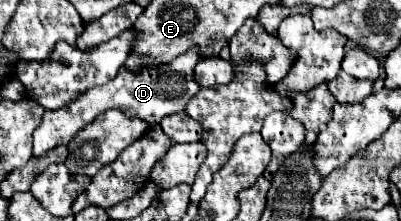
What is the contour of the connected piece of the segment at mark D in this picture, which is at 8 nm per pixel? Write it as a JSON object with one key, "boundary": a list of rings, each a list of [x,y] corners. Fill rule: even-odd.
{"boundary":[[[193,47],[187,53],[179,55],[173,63],[169,65],[161,65],[161,67],[147,67],[141,69],[139,73],[131,73],[125,67],[117,73],[117,77],[105,85],[87,89],[85,93],[81,93],[81,97],[77,97],[75,101],[71,101],[69,105],[57,109],[57,111],[45,111],[41,125],[35,129],[33,133],[33,155],[41,157],[45,155],[49,149],[55,149],[57,145],[69,145],[69,141],[73,139],[73,135],[77,131],[81,131],[85,125],[93,123],[93,119],[107,111],[107,109],[121,109],[127,117],[139,117],[147,123],[159,123],[165,115],[173,115],[185,109],[185,105],[189,103],[189,99],[201,89],[197,85],[197,81],[193,79],[193,67],[199,61],[199,51]],[[47,137],[51,141],[51,145],[47,145]]]}

